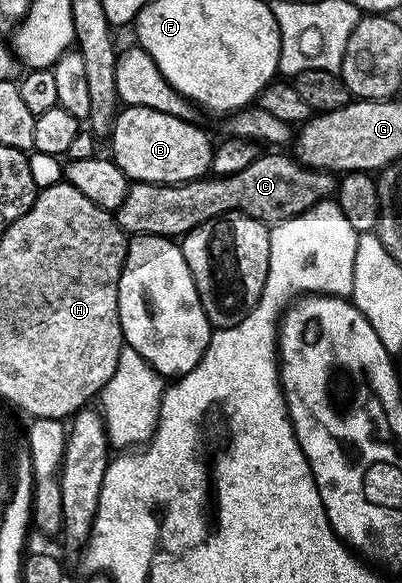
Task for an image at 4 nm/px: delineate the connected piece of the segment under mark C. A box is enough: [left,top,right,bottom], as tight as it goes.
[113,151,337,238]

